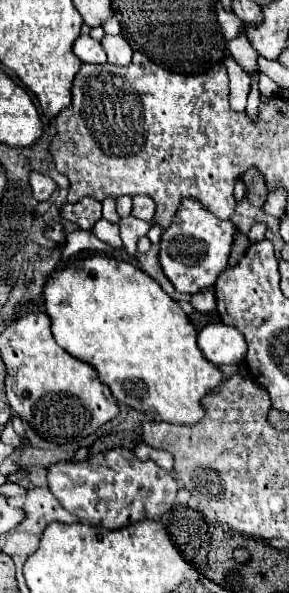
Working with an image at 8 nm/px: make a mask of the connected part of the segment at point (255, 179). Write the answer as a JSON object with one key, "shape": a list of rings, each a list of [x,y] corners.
{"shape":[[[250,168],[242,174],[242,182],[246,186],[246,194],[248,194],[248,202],[253,206],[262,206],[264,202],[264,194],[266,194],[266,184],[264,176],[255,168]]]}

